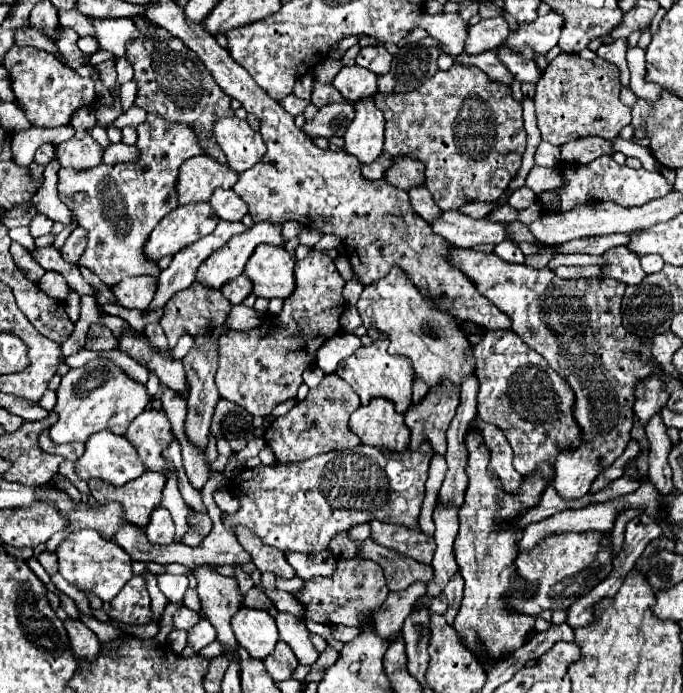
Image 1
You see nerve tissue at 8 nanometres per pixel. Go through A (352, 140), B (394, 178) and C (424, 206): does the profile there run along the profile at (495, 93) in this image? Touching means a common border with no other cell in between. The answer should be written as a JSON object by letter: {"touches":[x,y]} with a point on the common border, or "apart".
{"A":{"touches":[384,121]},"B":{"touches":[416,159]},"C":{"touches":[432,197]}}

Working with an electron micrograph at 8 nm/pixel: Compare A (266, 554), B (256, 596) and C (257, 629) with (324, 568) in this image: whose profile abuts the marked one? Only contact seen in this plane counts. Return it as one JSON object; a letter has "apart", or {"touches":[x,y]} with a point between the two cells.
{"A":{"touches":[290,564]},"B":"apart","C":"apart"}

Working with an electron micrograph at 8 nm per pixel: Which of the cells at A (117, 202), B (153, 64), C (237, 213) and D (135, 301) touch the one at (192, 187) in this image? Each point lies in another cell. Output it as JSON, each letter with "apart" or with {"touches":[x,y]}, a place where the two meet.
{"A":{"touches":[177,175]},"B":{"touches":[215,159]},"C":{"touches":[218,188]},"D":"apart"}

